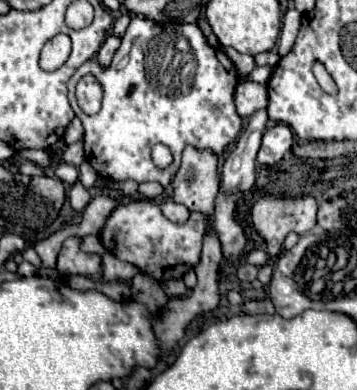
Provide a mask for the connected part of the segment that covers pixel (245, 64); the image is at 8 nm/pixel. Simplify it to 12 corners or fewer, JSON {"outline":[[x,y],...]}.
{"outline":[[223,48],[233,60],[239,76],[257,68],[255,58],[235,48]]}

